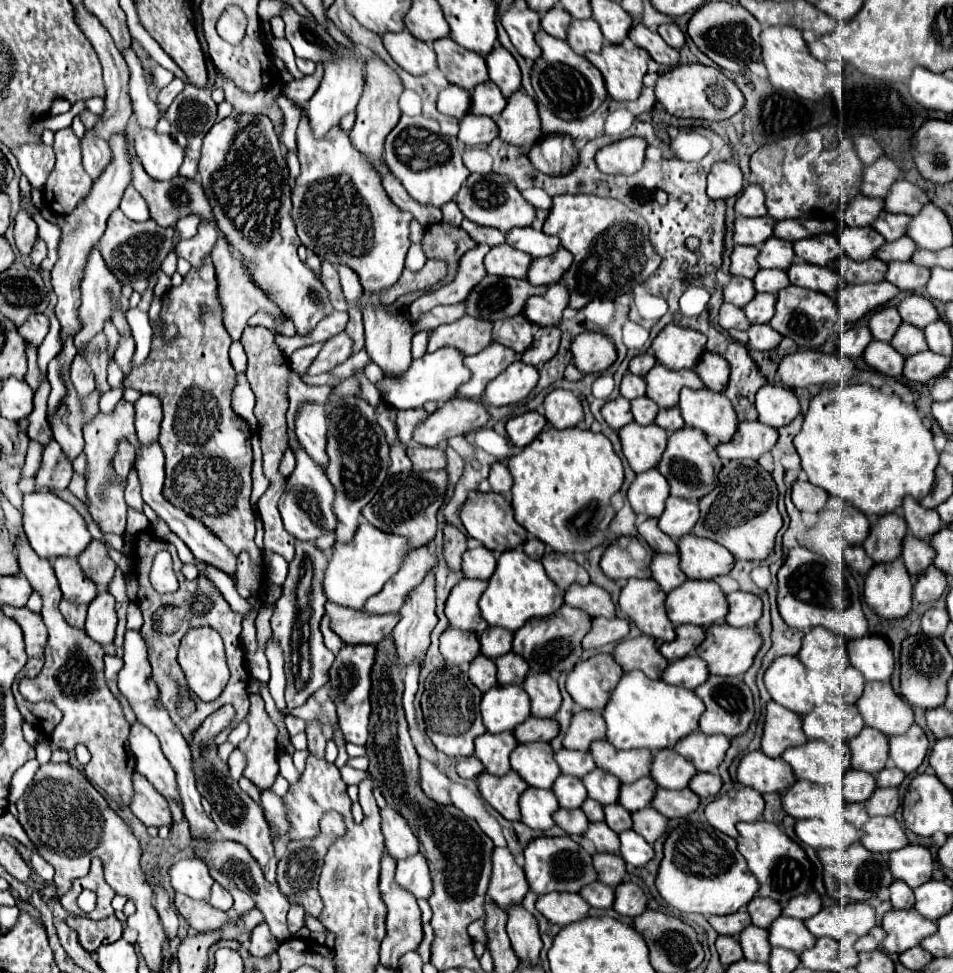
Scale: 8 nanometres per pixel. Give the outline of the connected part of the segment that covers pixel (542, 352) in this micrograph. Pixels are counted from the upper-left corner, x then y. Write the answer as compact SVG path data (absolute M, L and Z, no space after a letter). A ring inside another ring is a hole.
M538 327L534 333L534 341L528 351L522 353L522 361L528 365L542 365L550 361L560 345L560 329L558 327Z

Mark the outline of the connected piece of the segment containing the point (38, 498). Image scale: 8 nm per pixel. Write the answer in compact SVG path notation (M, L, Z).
M34 491L24 495L24 531L28 535L32 549L44 559L54 559L62 555L78 557L92 541L84 517L70 503L56 497L52 491Z

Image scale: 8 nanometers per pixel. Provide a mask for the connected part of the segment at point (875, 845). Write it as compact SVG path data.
M872 817L862 827L860 843L874 853L890 853L908 845L908 839L894 817Z

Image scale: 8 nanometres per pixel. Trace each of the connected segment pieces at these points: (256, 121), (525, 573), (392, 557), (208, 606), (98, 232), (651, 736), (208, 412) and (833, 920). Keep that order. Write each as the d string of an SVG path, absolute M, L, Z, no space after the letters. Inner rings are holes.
M250 113L218 121L204 137L198 173L220 231L244 261L256 263L256 285L294 321L300 337L310 335L314 327L332 313L332 303L326 287L296 253L300 239L290 217L288 165L272 121L266 115Z
M510 549L498 557L496 571L488 579L488 587L482 593L478 607L488 625L516 631L532 617L546 617L558 611L562 603L562 589L558 589L556 583L546 575L542 563L530 559L522 549Z
M362 521L352 541L336 543L332 549L326 551L328 565L324 569L324 579L322 579L326 599L340 607L360 609L364 601L376 595L384 587L384 583L398 571L398 565L402 563L404 555L406 555L404 537L384 533L372 527L368 521Z
M152 537L150 543L148 543L148 547L146 547L146 553L140 557L140 561L138 561L138 565L136 565L136 571L138 571L138 597L142 599L142 601L138 601L138 607L140 607L142 615L144 615L144 625L142 625L140 633L142 633L142 637L144 637L144 641L146 641L146 647L148 647L148 661L150 661L150 665L152 665L154 677L160 675L162 665L172 665L170 679L176 681L178 685L186 687L186 679L184 679L184 675L182 675L182 671L180 671L180 667L178 667L178 663L176 663L176 653L178 653L178 647L180 647L180 639L182 639L192 627L202 627L202 625L212 625L212 627L220 633L220 637L222 637L226 662L228 667L230 667L230 681L228 681L228 685L224 687L224 691L220 693L220 697L214 699L214 701L210 701L210 703L206 703L206 701L198 699L198 697L190 691L190 697L192 697L194 703L196 703L196 711L194 711L190 717L186 717L186 719L178 717L178 713L170 713L172 721L176 721L176 725L178 725L180 733L184 735L184 739L186 739L188 743L192 743L194 733L196 733L196 729L200 727L202 719L206 719L210 713L214 713L218 707L222 707L222 705L226 705L226 703L230 703L230 705L236 709L236 719L234 719L232 727L236 727L236 725L244 719L244 715L248 713L248 705L250 705L250 703L248 703L248 691L246 691L250 675L248 675L248 671L246 671L244 651L242 651L242 645L240 645L240 639L238 639L238 637L240 637L240 631L242 631L242 625L240 625L240 623L242 623L242 617L236 615L236 613L230 609L230 605L224 601L224 597L218 593L218 589L216 589L210 581L206 581L206 579L188 581L188 579L182 575L180 567L182 567L182 563L180 563L180 559L178 559L178 555L176 555L176 547L174 547L172 543L168 543L168 541L162 541L162 539L158 539L158 537ZM160 549L168 549L168 551L172 553L174 569L176 569L176 575L178 575L178 581L180 581L180 589L178 589L176 593L164 593L164 595L162 595L162 593L156 593L156 591L152 589L150 581L148 581L148 571L150 571L150 565L152 565L152 557L154 557L154 553L160 551Z
M122 135L112 137L110 143L112 149L112 163L106 167L106 171L94 181L90 195L68 215L54 215L52 219L56 219L54 223L58 223L62 227L62 241L60 241L60 257L52 269L52 287L54 293L58 295L58 303L56 303L56 317L62 325L62 339L66 335L74 335L80 329L78 323L78 307L80 307L80 281L82 281L82 267L84 261L90 253L90 249L100 241L104 229L106 229L106 221L110 217L110 213L114 209L118 209L120 199L124 189L130 185L130 159L128 159L128 151L126 151L126 141Z
M628 671L612 691L602 717L606 723L606 741L616 749L650 749L658 751L674 747L678 739L698 729L698 719L704 713L704 703L686 687L672 687L662 679L648 679L642 671Z
M210 259L198 269L190 269L184 277L182 285L172 287L162 297L160 319L164 325L176 325L178 333L172 341L164 341L158 333L154 333L152 349L148 359L134 369L124 385L134 387L140 393L156 393L162 401L164 419L160 425L160 445L166 455L166 483L164 497L182 511L188 511L194 519L200 519L218 539L222 539L228 549L238 555L246 551L252 555L256 565L262 563L262 551L254 543L254 511L250 505L252 493L252 447L250 447L250 427L244 419L240 419L230 407L230 391L234 387L236 371L230 363L230 335L222 325L222 311L216 295L216 275Z
M848 903L820 909L814 917L806 919L804 925L808 931L818 937L834 937L842 939L846 933L866 935L874 925L874 909L866 903Z

